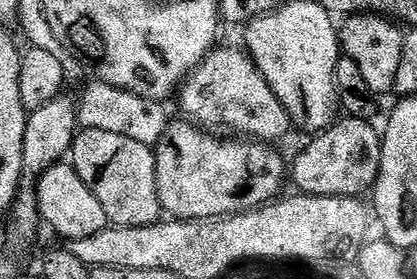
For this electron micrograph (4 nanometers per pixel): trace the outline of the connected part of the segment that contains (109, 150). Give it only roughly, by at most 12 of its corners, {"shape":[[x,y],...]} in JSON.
{"shape":[[83,127],[76,174],[113,227],[159,223],[153,147]]}

